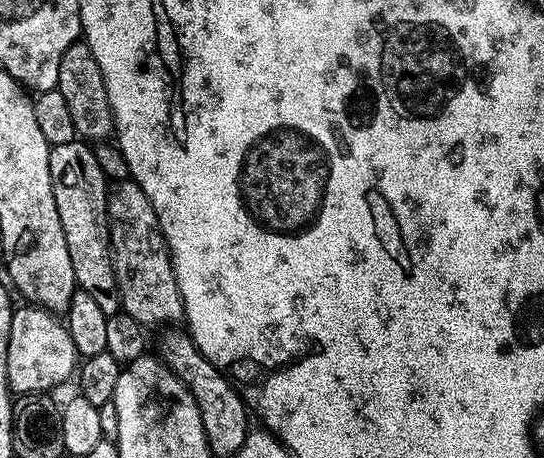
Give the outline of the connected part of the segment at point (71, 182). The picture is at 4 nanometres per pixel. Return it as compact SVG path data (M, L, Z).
M82 139L51 146L49 175L77 289L89 295L108 318L114 317L121 306L115 258L111 256L111 221L107 217L109 178L101 171L101 163L97 163L94 148Z

